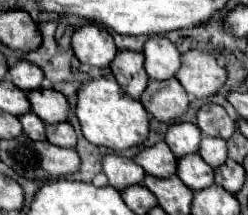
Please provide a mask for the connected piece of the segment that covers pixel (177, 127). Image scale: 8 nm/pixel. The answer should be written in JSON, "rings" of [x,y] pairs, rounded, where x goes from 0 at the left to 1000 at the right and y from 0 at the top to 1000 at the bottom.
{"rings":[[[710,567],[669,614],[669,670],[718,735],[750,716],[790,716],[806,698],[806,660],[815,660],[815,614],[798,605],[790,577]]]}

